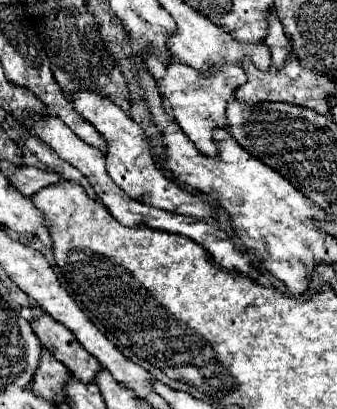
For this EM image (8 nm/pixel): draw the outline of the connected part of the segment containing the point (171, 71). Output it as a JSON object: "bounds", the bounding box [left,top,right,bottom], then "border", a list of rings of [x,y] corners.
{"bounds":[159,61,247,157],"border":[[[171,61],[167,65],[167,77],[159,83],[159,91],[171,103],[177,125],[195,143],[195,147],[207,157],[217,157],[213,131],[227,127],[227,103],[235,97],[235,89],[243,83],[247,83],[247,75],[239,65],[223,65],[209,73],[201,73],[179,61]]]}

